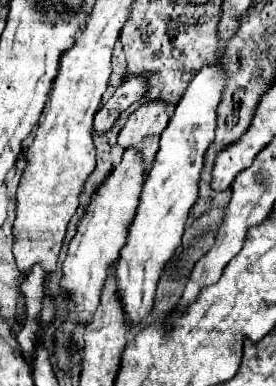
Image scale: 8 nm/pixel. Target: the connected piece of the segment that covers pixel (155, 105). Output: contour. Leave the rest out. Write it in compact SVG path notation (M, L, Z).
M152 100L148 104L142 104L138 110L134 110L126 122L126 126L118 134L118 144L122 148L134 146L144 154L146 164L152 162L152 156L156 156L156 144L160 140L160 132L166 128L170 120L168 104L162 100Z

